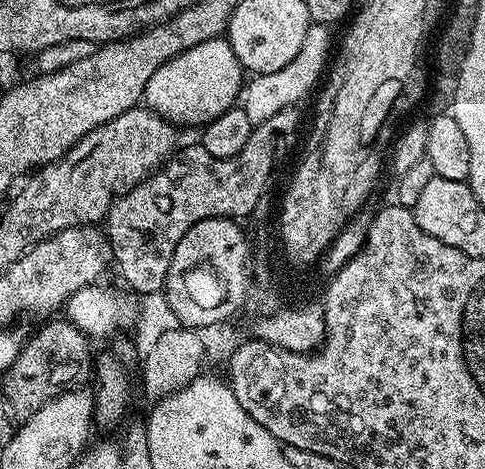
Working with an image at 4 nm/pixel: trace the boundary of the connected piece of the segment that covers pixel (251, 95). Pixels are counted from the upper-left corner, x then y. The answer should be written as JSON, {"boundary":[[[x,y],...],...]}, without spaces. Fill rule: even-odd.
{"boundary":[[[311,24],[304,36],[304,44],[300,44],[300,52],[296,52],[296,60],[284,64],[284,68],[278,69],[277,72],[255,74],[245,83],[240,105],[244,112],[248,112],[248,120],[254,126],[264,124],[264,120],[272,120],[272,116],[276,116],[276,112],[284,108],[297,107],[301,98],[315,93],[316,87],[327,73],[328,63],[332,58],[330,33],[331,31],[321,24]],[[314,85],[316,85],[315,88]]]}

